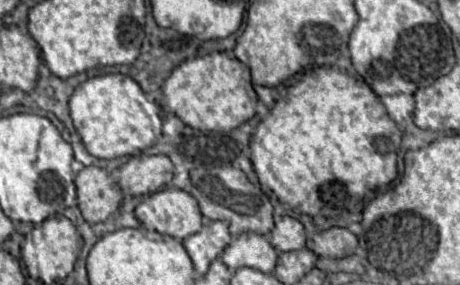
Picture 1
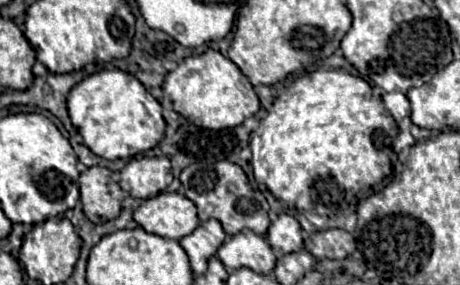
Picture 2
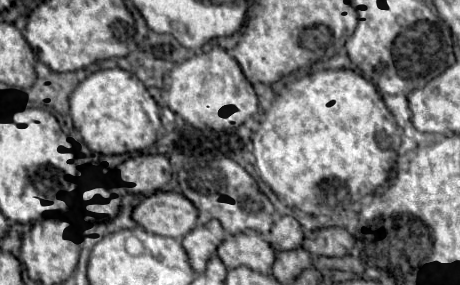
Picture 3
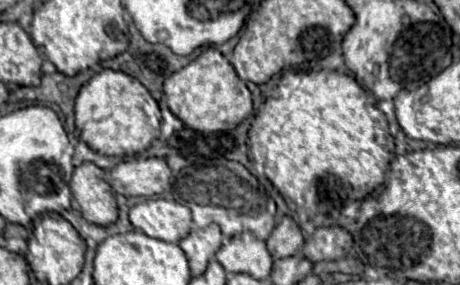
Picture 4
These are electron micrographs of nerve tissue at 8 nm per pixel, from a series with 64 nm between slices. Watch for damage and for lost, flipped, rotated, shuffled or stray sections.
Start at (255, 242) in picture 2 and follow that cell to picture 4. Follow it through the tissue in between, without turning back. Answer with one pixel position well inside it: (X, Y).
(243, 254)

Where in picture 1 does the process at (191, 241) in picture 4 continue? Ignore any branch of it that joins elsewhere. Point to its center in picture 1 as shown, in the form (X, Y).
(214, 237)

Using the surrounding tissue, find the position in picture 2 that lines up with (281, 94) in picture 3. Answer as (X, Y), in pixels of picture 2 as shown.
(280, 93)

